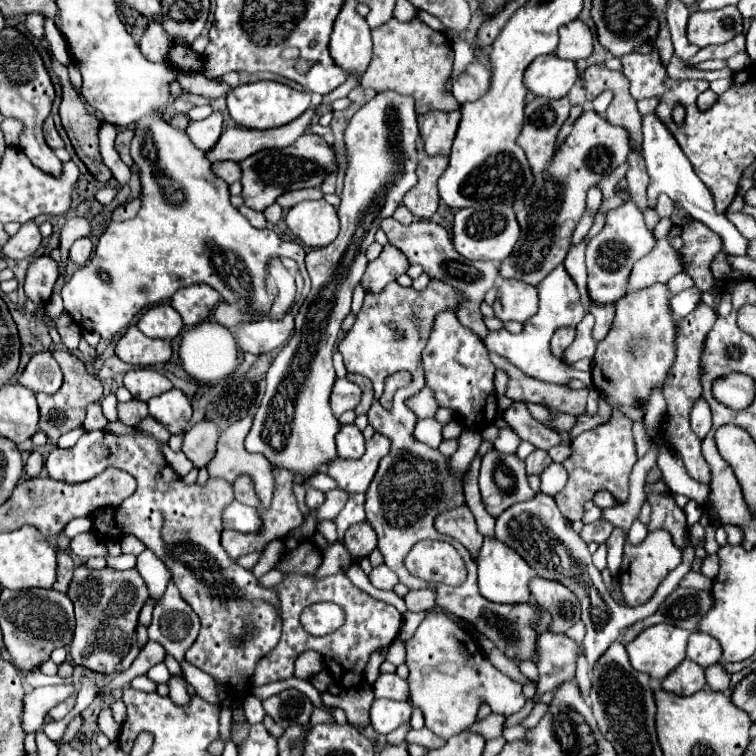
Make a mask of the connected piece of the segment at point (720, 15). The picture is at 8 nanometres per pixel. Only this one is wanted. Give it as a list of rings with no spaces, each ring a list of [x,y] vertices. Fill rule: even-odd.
[[[736,6],[710,12],[692,12],[688,20],[688,40],[698,48],[726,44],[742,32],[742,16]]]

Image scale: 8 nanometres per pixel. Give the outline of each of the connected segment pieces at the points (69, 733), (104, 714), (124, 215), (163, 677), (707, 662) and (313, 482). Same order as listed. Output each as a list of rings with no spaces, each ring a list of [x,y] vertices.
[[[76,716],[67,726],[64,736],[58,742],[58,747],[70,743],[82,726],[82,717]]]
[[[104,708],[104,710],[98,714],[98,726],[100,726],[100,730],[102,730],[112,742],[118,740],[120,724],[112,718],[112,710],[110,710],[110,708]]]
[[[140,196],[134,198],[134,200],[130,200],[130,202],[126,202],[124,206],[118,206],[118,208],[114,210],[114,214],[112,214],[112,220],[116,220],[116,222],[130,220],[130,218],[136,216],[138,210],[140,210]]]
[[[160,662],[160,664],[152,666],[152,668],[148,670],[148,674],[146,674],[146,676],[148,676],[150,680],[154,680],[156,684],[158,684],[158,682],[164,682],[164,684],[166,684],[166,682],[168,682],[168,678],[170,678],[170,672],[168,672],[166,664],[162,664],[162,662]]]
[[[692,632],[688,640],[688,658],[700,664],[702,668],[708,668],[716,664],[722,658],[722,648],[720,642],[714,636],[702,634],[702,632]]]
[[[318,472],[316,476],[308,478],[308,486],[316,488],[316,490],[322,490],[322,492],[328,492],[328,490],[336,488],[336,482],[326,472]]]

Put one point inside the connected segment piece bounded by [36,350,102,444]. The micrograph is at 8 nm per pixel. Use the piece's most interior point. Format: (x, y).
(59, 413)

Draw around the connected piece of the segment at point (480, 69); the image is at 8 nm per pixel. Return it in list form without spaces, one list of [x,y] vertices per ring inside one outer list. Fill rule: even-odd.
[[[470,62],[468,68],[452,84],[454,98],[464,104],[478,100],[490,86],[490,70],[480,62]]]

